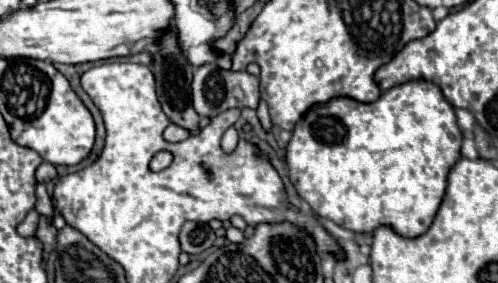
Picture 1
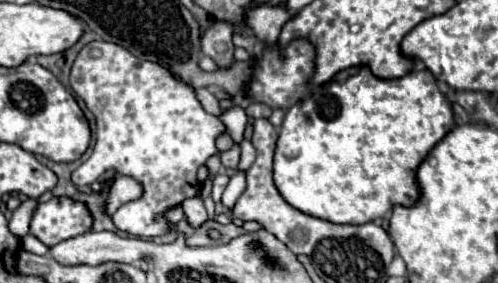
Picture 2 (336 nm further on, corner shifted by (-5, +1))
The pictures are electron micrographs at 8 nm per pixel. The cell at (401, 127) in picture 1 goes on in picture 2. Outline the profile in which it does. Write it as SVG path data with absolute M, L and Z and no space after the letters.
M358 65L358 67L348 67L340 73L336 73L328 83L322 85L314 85L310 89L310 95L304 97L302 101L298 101L294 107L288 109L284 123L280 127L280 137L276 143L276 151L274 151L274 183L280 191L280 195L296 209L300 209L302 213L308 213L312 217L320 217L332 223L350 223L350 225L362 225L362 223L370 223L370 221L378 221L382 219L394 205L404 205L410 207L418 201L420 191L416 185L416 169L418 165L424 161L424 157L428 155L428 151L454 127L454 115L452 115L452 107L446 101L446 97L440 93L434 75L428 69L422 71L410 71L404 77L398 79L380 79L376 75L372 75L368 65Z

